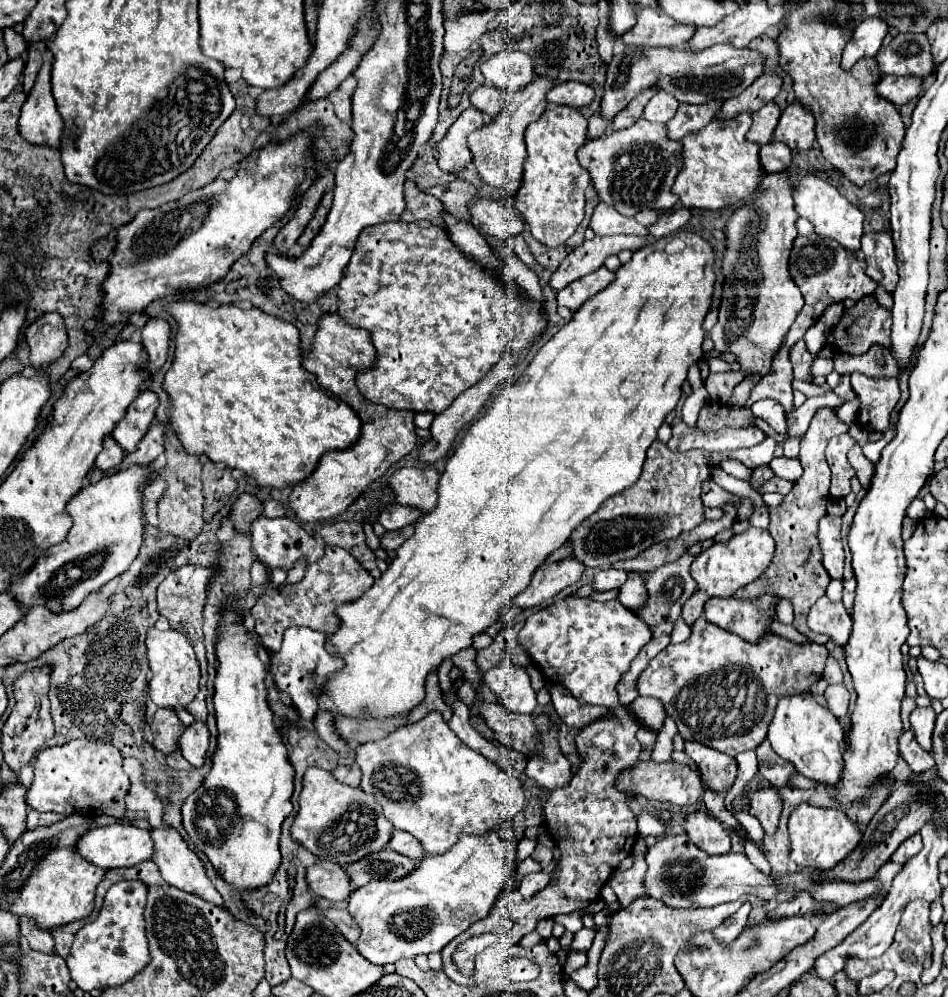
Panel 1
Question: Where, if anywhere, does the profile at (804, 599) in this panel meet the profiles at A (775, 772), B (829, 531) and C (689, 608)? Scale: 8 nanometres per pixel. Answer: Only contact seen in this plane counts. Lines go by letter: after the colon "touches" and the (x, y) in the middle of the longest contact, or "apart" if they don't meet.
A: apart
B: touches (821, 548)
C: touches (767, 565)

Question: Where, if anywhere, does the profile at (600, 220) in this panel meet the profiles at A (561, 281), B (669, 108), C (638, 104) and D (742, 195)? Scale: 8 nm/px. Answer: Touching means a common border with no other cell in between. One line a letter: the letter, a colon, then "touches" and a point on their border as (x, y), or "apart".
A: touches (622, 233)
B: touches (653, 121)
C: touches (626, 127)
D: touches (678, 174)

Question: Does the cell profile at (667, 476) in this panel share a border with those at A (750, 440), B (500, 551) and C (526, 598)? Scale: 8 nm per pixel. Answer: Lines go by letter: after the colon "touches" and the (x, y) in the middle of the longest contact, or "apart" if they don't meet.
A: touches (743, 448)
B: touches (618, 492)
C: touches (578, 561)

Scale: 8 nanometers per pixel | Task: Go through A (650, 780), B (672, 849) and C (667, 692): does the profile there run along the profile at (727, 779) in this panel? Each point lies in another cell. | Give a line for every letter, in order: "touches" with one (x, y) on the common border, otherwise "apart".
A: touches (700, 778)
B: apart
C: touches (711, 747)

